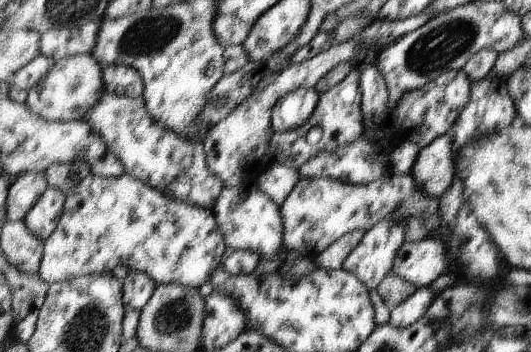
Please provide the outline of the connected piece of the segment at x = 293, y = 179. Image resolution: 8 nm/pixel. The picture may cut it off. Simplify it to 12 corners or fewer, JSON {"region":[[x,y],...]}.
{"region":[[274,164],[253,180],[281,206],[300,178]]}

